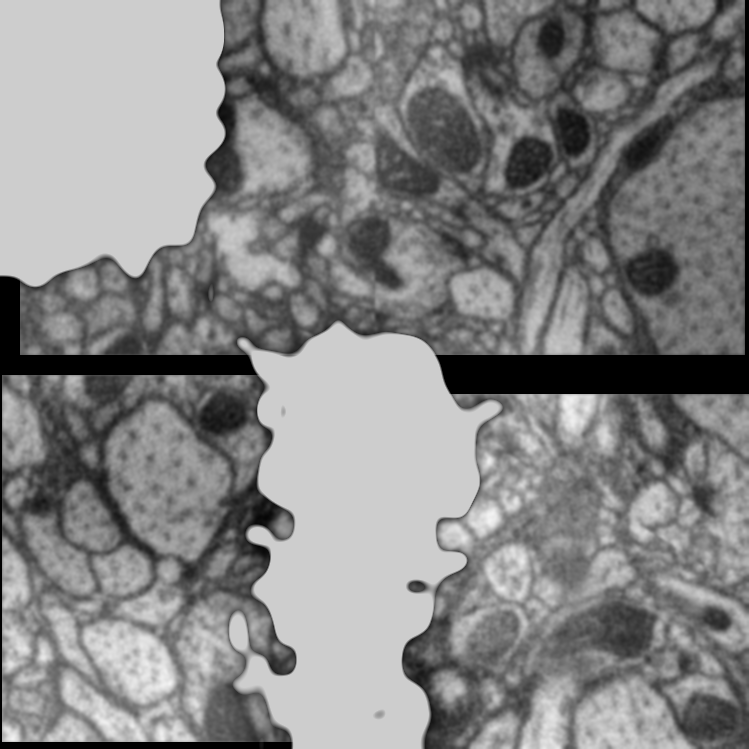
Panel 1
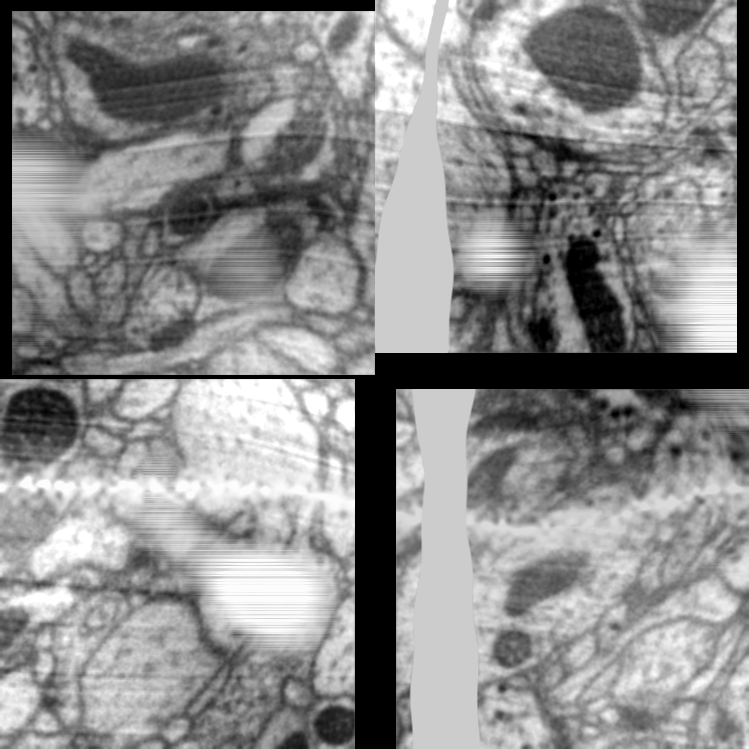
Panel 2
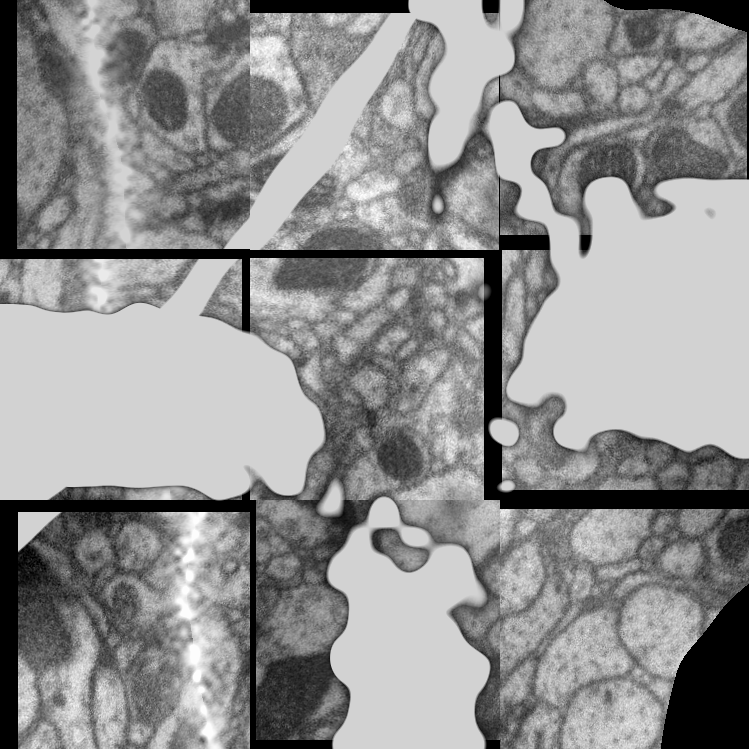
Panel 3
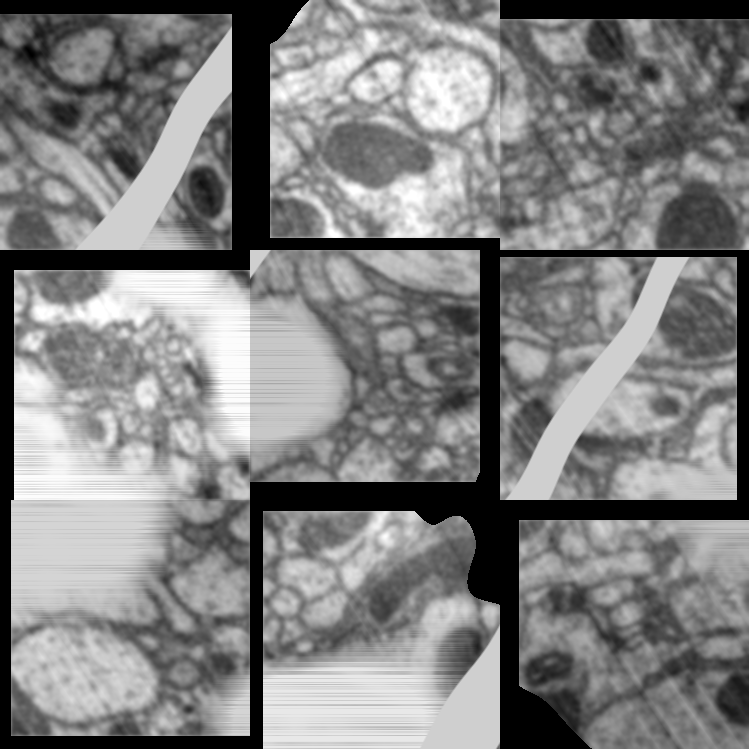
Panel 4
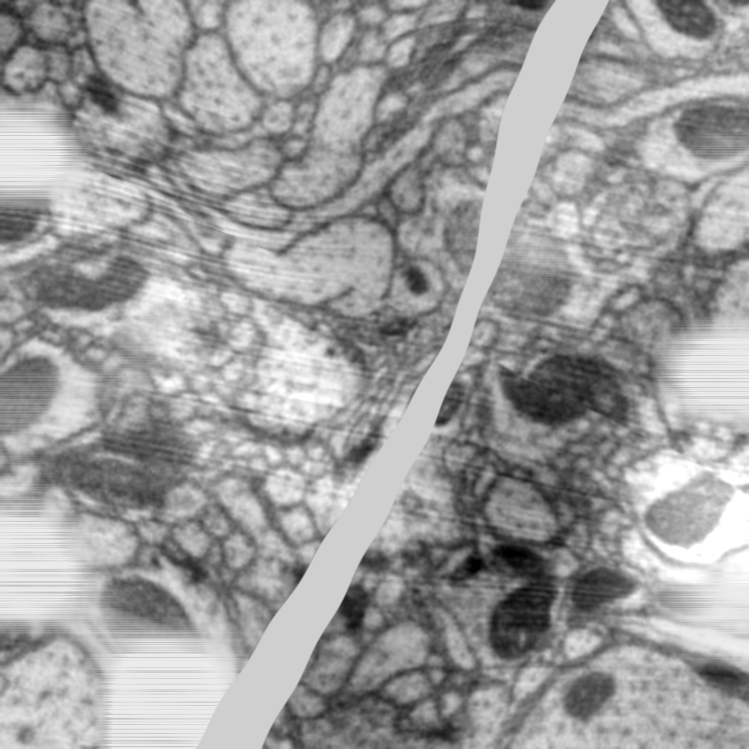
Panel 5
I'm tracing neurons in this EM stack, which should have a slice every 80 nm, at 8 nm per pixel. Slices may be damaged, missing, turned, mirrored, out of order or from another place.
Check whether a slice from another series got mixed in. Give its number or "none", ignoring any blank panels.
2

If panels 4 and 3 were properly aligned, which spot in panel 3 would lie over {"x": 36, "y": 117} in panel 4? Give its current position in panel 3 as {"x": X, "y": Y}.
{"x": 60, "y": 279}

